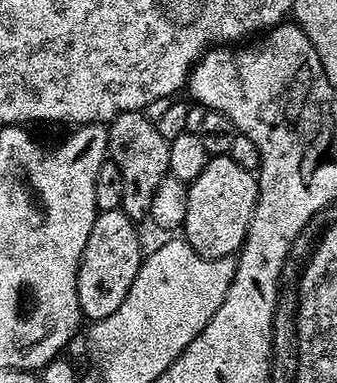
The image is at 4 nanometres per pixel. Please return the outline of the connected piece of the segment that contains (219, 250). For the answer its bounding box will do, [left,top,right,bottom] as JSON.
[184,155,260,261]

